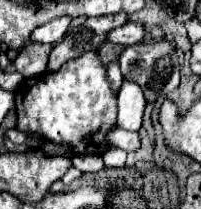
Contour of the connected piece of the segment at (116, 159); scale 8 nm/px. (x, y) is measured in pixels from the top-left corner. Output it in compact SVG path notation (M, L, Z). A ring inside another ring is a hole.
M109 150L103 156L103 162L105 162L107 168L123 168L125 166L125 158L127 158L127 152L123 152L123 150Z

